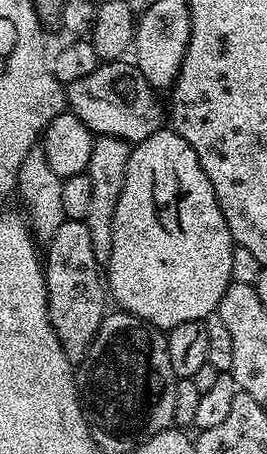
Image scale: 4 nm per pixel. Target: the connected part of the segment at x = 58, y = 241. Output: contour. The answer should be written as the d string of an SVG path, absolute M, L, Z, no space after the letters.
M65 218L62 226L54 230L54 238L46 241L43 261L50 324L54 326L54 334L58 334L58 342L62 342L62 350L66 350L68 361L73 366L79 366L90 350L106 315L106 284L102 279L102 265L98 258L94 258L90 230L84 222Z

